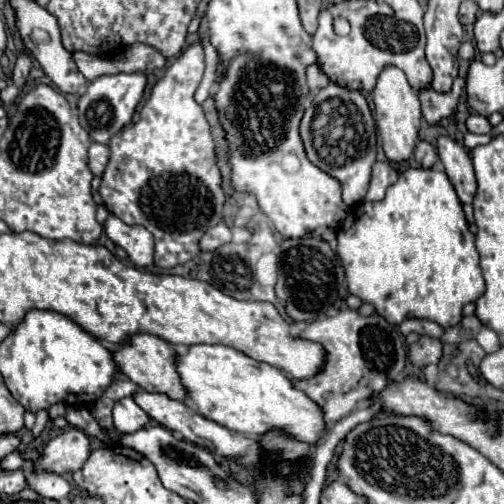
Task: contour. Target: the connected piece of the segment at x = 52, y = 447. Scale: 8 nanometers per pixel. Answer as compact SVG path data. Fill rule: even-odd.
M67 427L61 435L53 437L45 449L39 453L39 457L33 461L33 471L35 473L73 473L89 457L89 437L77 429L77 427Z

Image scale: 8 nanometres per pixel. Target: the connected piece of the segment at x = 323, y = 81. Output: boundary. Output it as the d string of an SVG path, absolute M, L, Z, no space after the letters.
M313 63L313 65L307 67L307 85L309 85L311 91L315 91L315 89L323 89L323 87L327 87L329 83L331 83L329 77L319 69L317 63Z

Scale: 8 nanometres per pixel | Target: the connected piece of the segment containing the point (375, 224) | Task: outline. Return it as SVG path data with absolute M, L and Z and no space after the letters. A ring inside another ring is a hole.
M415 167L415 169L407 169L399 175L397 183L391 185L387 189L387 195L383 201L379 203L359 203L353 207L353 223L351 223L351 211L347 215L347 219L341 223L339 227L339 233L337 233L337 255L345 267L345 275L347 275L347 287L349 287L349 293L357 295L361 301L365 303L371 303L375 305L377 309L377 315L383 315L383 319L387 319L389 323L395 323L399 325L403 319L407 317L423 317L423 319L431 319L435 323L439 323L443 329L449 329L453 325L457 325L463 317L463 305L465 303L471 303L471 301L477 301L483 291L485 291L485 279L483 279L483 273L481 273L481 267L479 267L479 253L475 249L475 237L473 233L469 231L469 225L465 221L465 215L463 215L463 209L461 209L461 203L457 199L457 193L449 181L449 177L441 171L435 171L435 169L423 169L423 167Z

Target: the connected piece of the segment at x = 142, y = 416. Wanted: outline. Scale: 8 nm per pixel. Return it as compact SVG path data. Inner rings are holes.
M123 397L113 407L113 423L119 433L133 433L149 423L149 415L131 397Z

